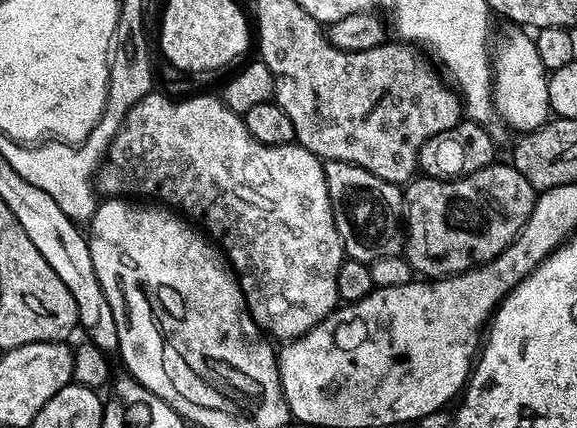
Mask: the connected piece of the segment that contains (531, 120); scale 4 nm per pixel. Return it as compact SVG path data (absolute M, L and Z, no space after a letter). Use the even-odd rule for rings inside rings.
M521 29L509 30L513 31L507 32L501 40L498 38L491 51L493 109L498 120L502 119L507 126L514 127L517 133L524 133L533 131L550 118L549 98L546 80L533 79L533 75L542 74L543 71L541 64L535 61L533 35Z

